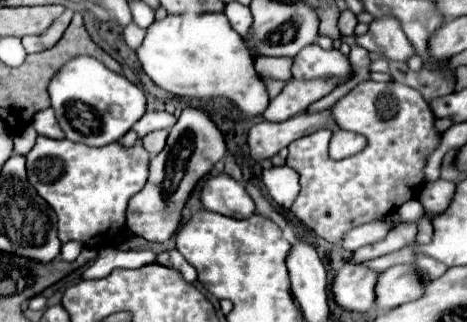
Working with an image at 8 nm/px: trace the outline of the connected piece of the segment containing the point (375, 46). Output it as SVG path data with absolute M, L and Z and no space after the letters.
M391 16L373 20L369 24L369 32L363 36L357 36L355 44L387 60L395 60L395 62L407 62L415 54L397 18L391 18Z

